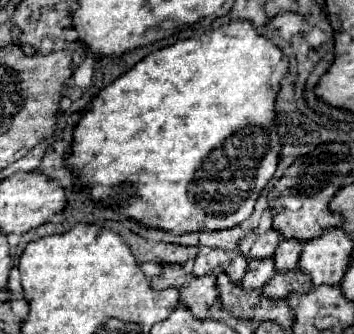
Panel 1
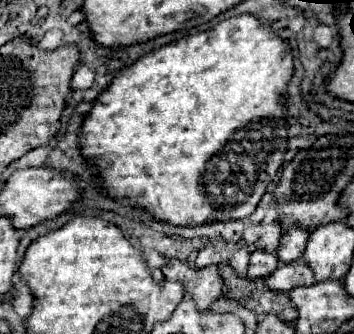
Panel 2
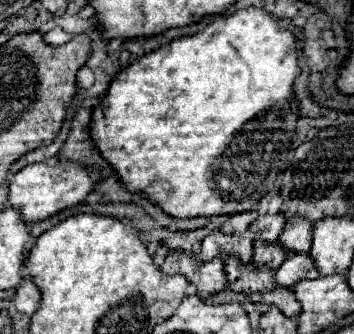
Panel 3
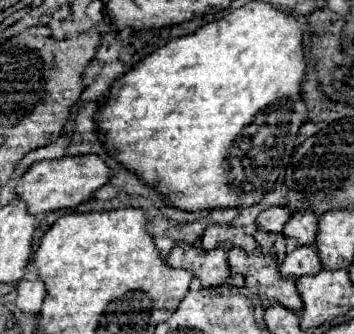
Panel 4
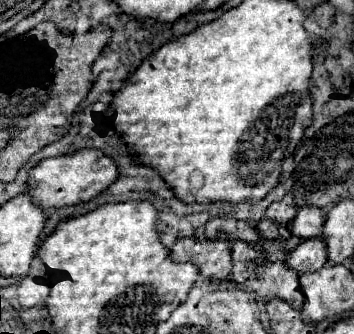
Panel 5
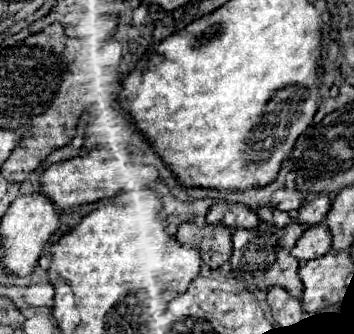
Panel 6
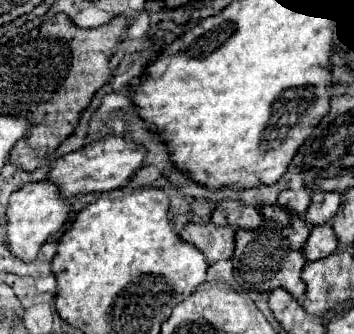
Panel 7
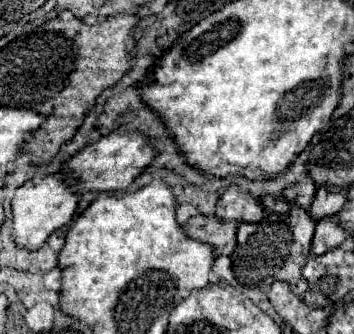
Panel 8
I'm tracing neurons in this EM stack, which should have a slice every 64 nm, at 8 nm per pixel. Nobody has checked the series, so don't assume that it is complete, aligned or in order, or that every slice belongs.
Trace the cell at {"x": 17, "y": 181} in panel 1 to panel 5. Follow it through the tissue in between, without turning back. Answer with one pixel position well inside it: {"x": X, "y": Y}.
{"x": 57, "y": 182}

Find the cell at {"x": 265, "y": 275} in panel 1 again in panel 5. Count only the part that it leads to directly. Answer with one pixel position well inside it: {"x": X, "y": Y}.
{"x": 270, "y": 231}

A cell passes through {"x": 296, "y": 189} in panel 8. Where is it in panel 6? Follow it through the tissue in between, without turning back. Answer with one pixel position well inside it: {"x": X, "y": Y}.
{"x": 288, "y": 201}

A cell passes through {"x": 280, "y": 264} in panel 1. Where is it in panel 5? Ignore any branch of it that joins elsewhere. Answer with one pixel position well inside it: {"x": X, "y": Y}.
{"x": 309, "y": 221}

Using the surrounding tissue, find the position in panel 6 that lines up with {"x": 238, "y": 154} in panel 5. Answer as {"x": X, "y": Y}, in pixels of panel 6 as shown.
{"x": 237, "y": 148}

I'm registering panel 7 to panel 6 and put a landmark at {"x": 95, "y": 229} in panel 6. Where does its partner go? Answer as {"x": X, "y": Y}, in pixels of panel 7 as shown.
{"x": 94, "y": 223}

